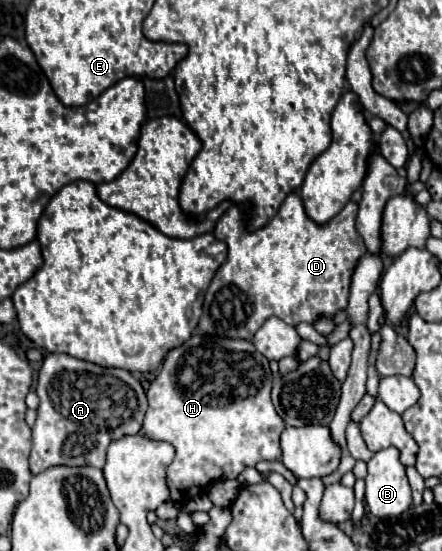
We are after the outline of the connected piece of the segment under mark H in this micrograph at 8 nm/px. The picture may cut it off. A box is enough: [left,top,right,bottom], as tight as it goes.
[143,335,285,503]

